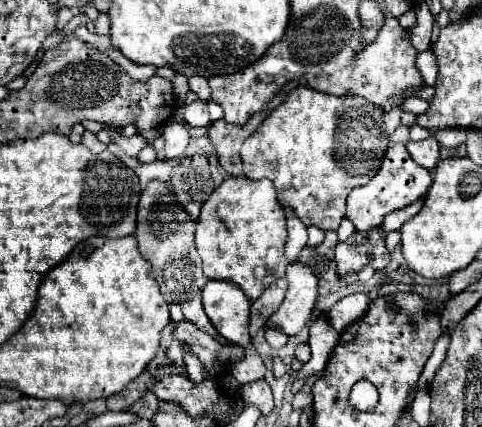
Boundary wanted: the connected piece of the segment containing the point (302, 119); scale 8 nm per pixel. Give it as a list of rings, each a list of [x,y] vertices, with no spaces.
[[[297,87],[287,95],[287,101],[275,109],[259,129],[241,145],[243,173],[249,179],[271,179],[281,205],[291,207],[305,225],[315,225],[323,231],[337,231],[345,217],[345,197],[351,189],[367,185],[387,153],[389,135],[383,127],[383,111],[361,97],[335,97],[309,87]]]

